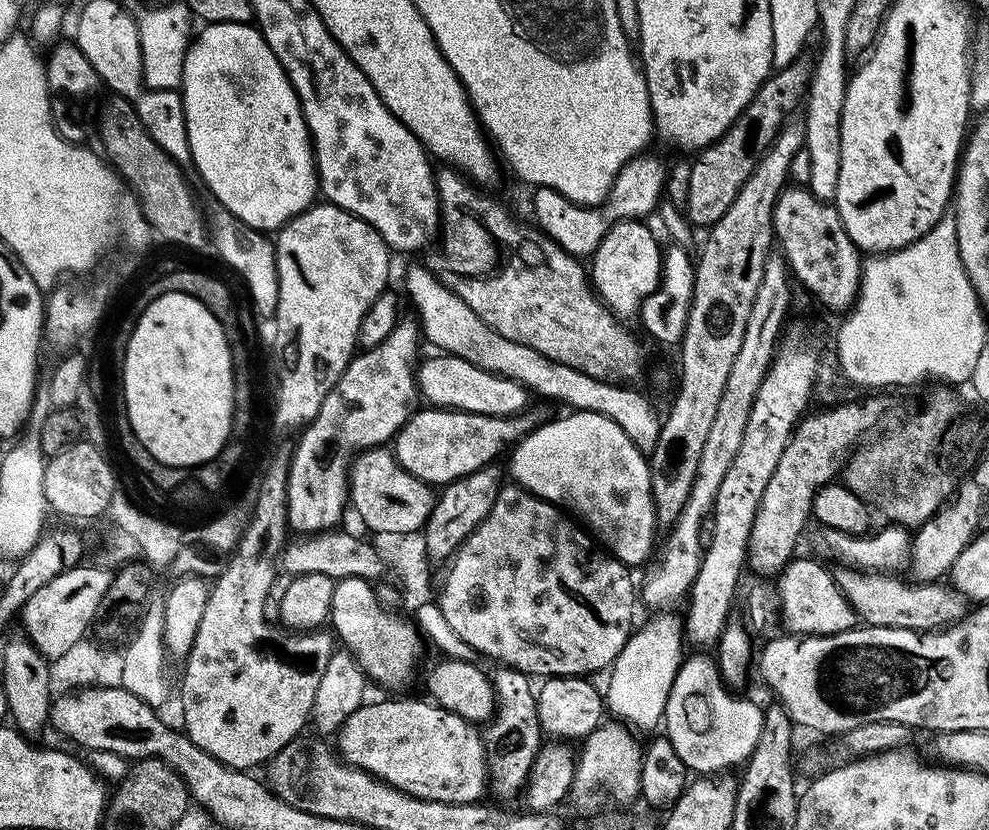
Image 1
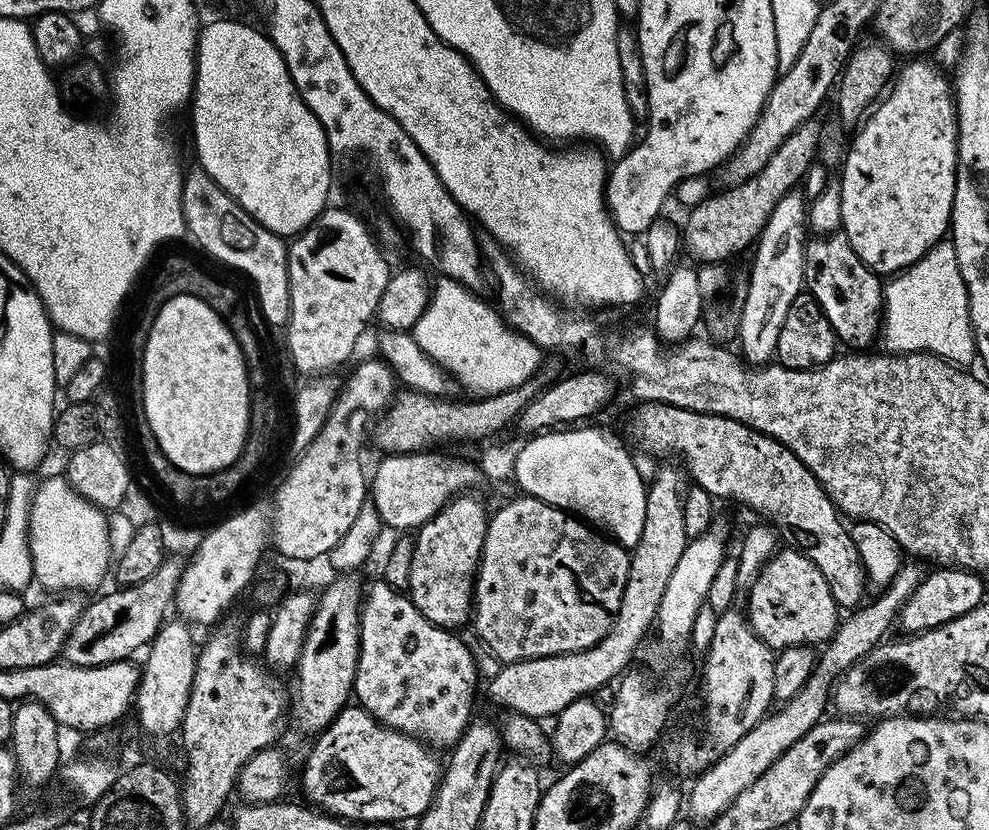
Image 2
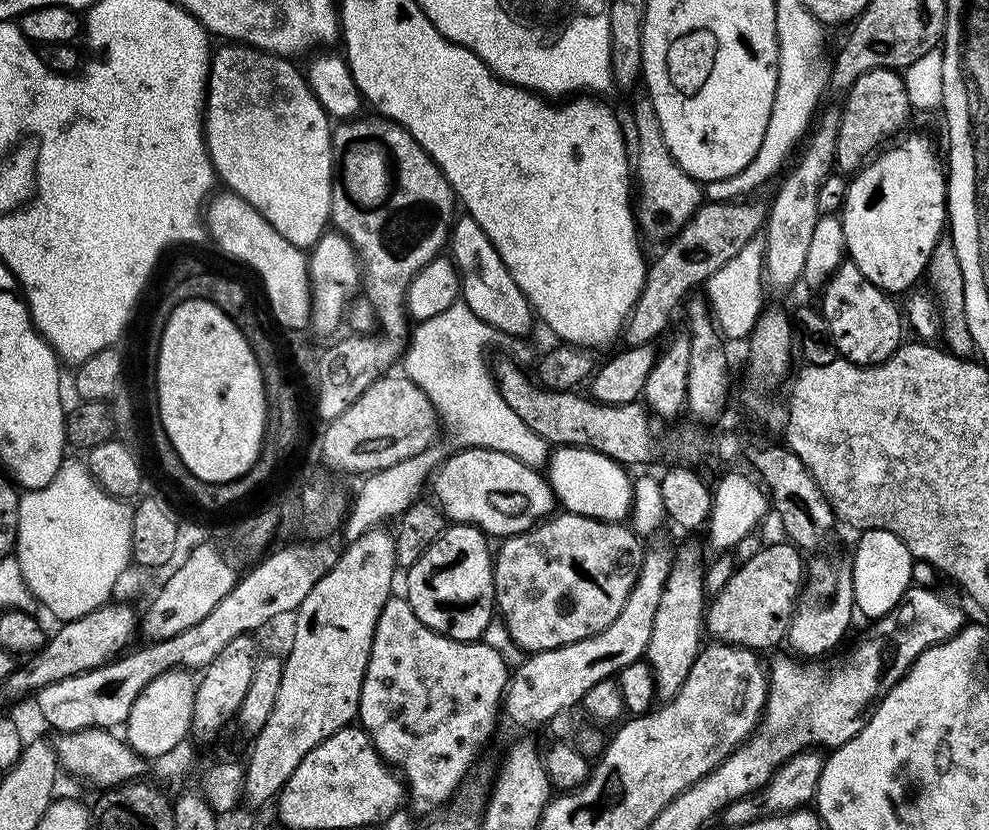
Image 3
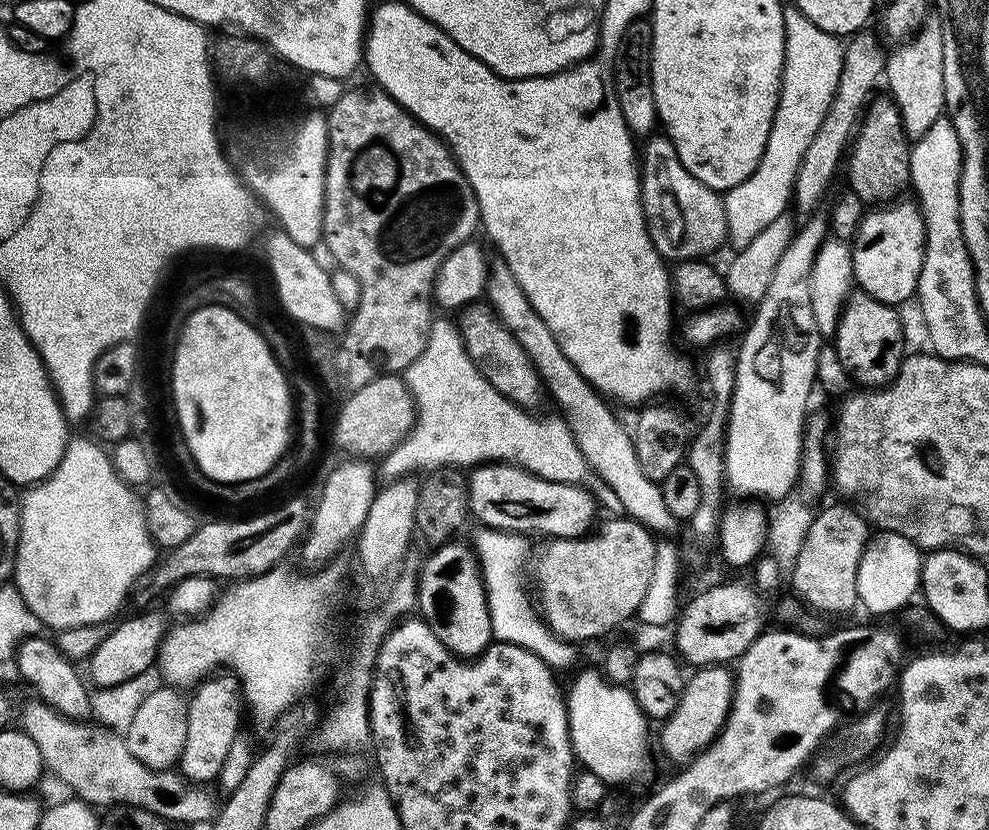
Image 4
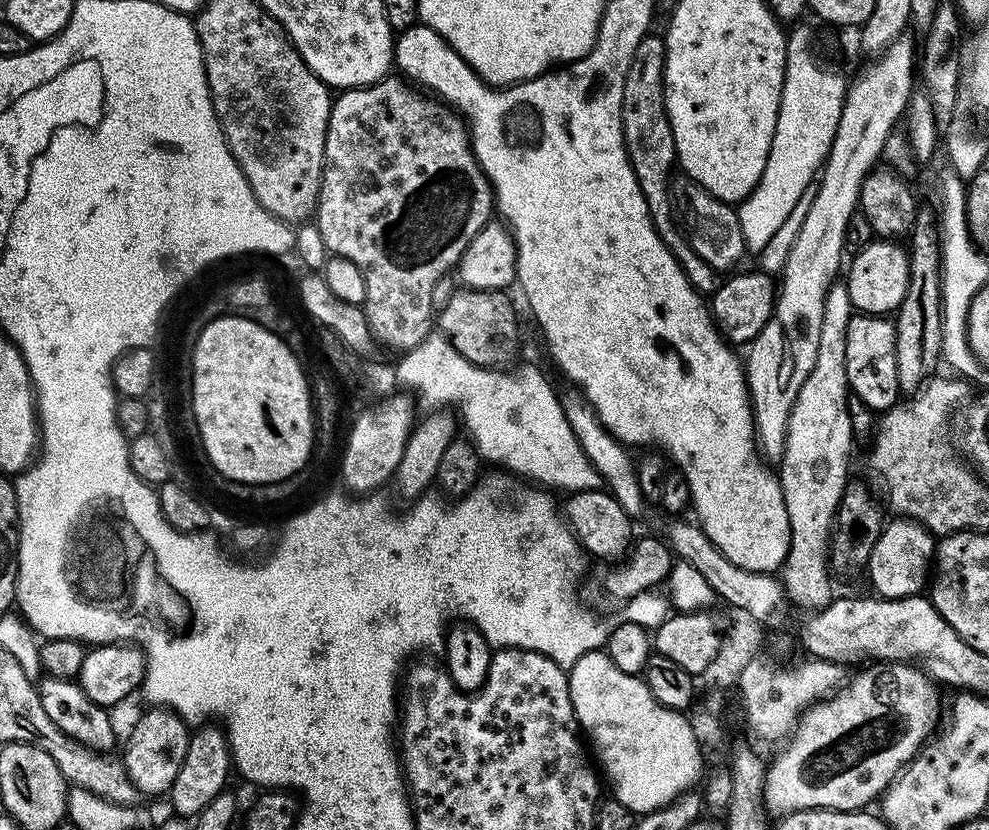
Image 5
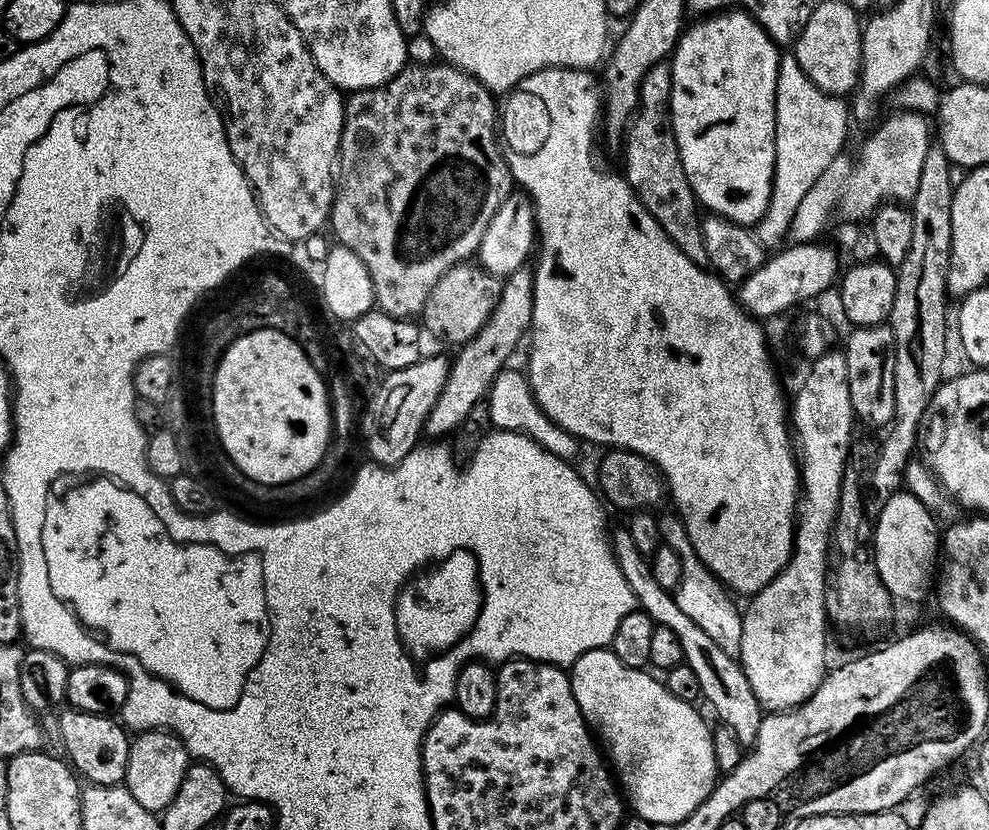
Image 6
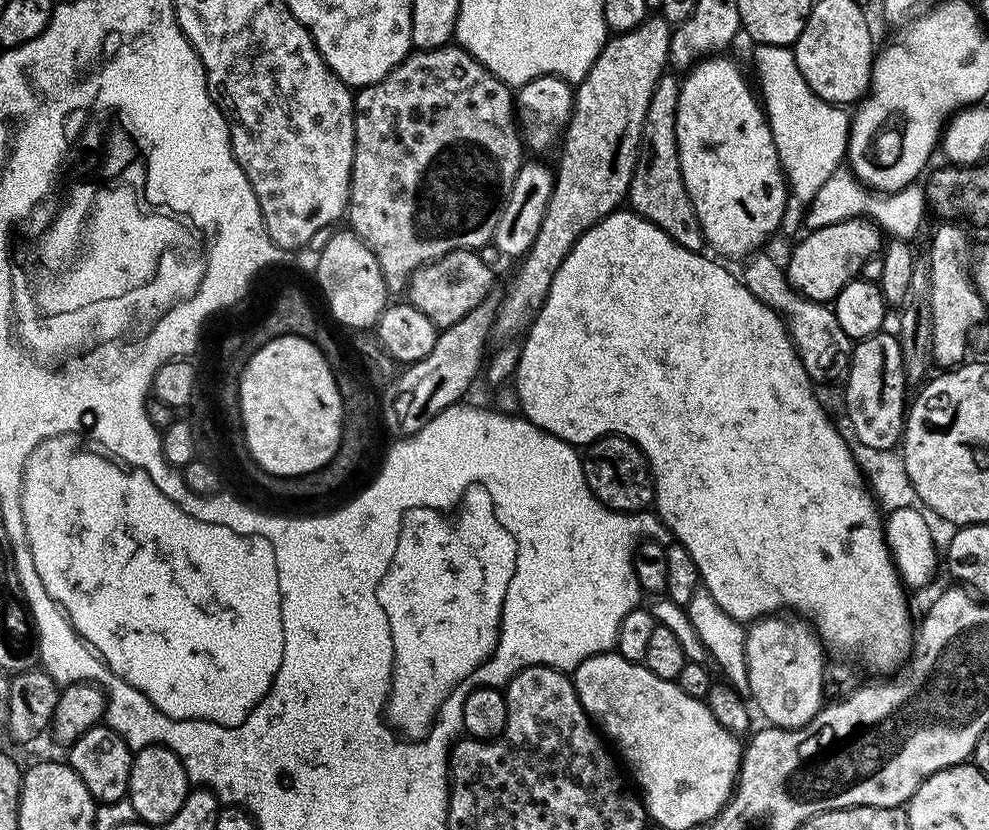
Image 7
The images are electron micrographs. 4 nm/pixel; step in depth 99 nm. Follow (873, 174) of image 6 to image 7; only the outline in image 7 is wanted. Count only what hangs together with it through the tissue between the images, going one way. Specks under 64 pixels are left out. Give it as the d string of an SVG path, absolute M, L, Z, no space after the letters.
M841 166L815 194L814 202L808 209L804 224L809 231L812 231L821 229L822 226L834 225L835 222L864 217L878 225L887 235L910 242L919 232L925 214L928 214L927 200L924 189L919 183L908 184L900 191L880 193L865 188L852 175L851 169Z

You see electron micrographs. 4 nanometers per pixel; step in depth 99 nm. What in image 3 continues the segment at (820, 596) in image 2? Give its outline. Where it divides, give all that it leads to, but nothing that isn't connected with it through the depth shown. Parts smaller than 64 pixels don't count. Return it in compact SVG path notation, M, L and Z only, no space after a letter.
M768 542L744 565L737 567L711 597L703 618L703 627L713 641L739 648L772 648L788 635L796 599L805 583L806 560L801 549L791 542Z

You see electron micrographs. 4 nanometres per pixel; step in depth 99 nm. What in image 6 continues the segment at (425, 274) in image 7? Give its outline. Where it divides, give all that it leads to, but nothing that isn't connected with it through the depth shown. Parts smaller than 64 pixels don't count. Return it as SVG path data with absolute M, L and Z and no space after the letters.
M476 262L455 264L450 270L446 270L446 274L438 278L426 298L422 324L427 335L429 332L448 344L456 344L455 346L467 344L475 338L478 330L482 330L482 326L486 326L486 318L490 318L500 297L501 283L501 277L486 271Z

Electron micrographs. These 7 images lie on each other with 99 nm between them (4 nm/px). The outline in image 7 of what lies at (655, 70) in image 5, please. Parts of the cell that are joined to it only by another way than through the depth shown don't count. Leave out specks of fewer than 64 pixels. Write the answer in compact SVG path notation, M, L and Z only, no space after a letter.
M671 75L661 76L654 86L654 94L650 94L650 106L646 106L646 122L642 126L640 152L636 156L634 174L628 187L627 203L631 211L661 228L674 242L678 242L678 246L691 252L704 252L704 231L690 202L690 194L686 194L686 182L682 178L682 166L678 158L676 115L680 80Z

